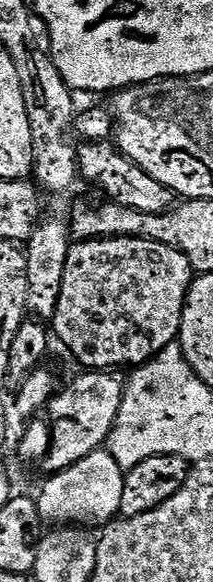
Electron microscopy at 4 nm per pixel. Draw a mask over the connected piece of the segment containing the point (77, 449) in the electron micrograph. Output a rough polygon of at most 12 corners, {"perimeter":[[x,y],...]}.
{"perimeter":[[81,371],[47,406],[53,474],[98,452],[126,382]]}

